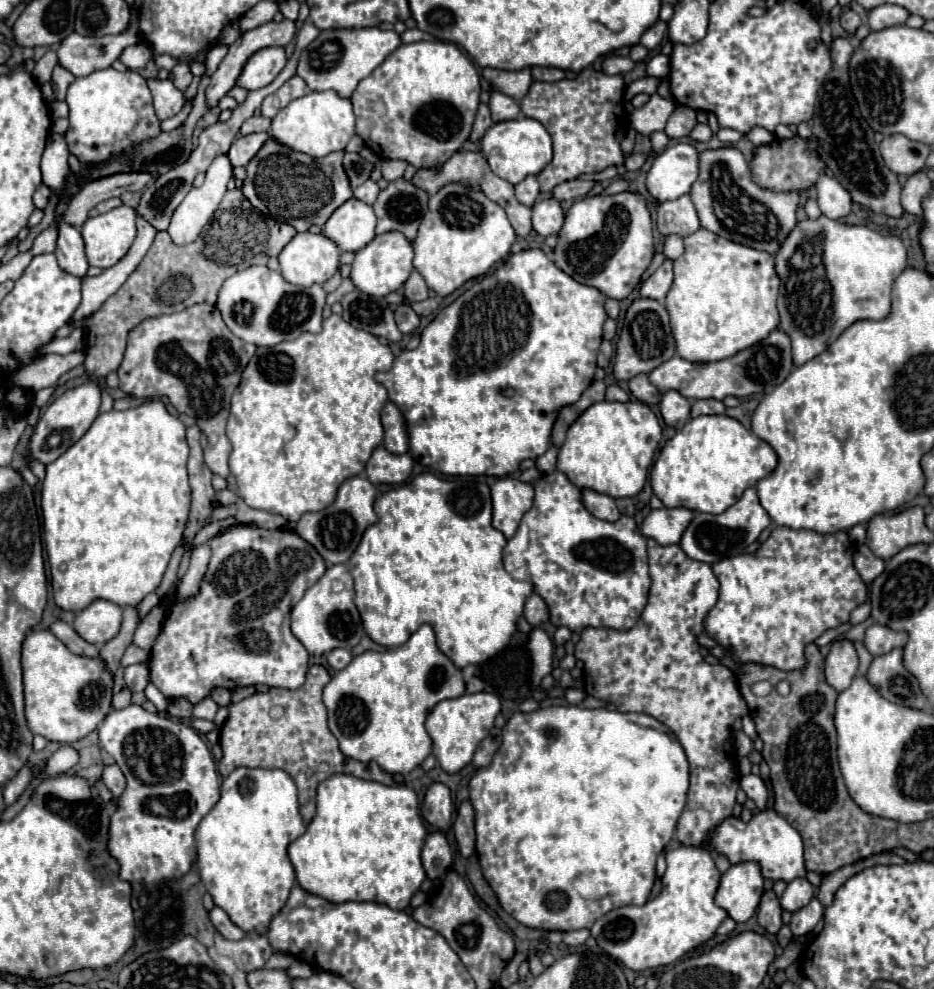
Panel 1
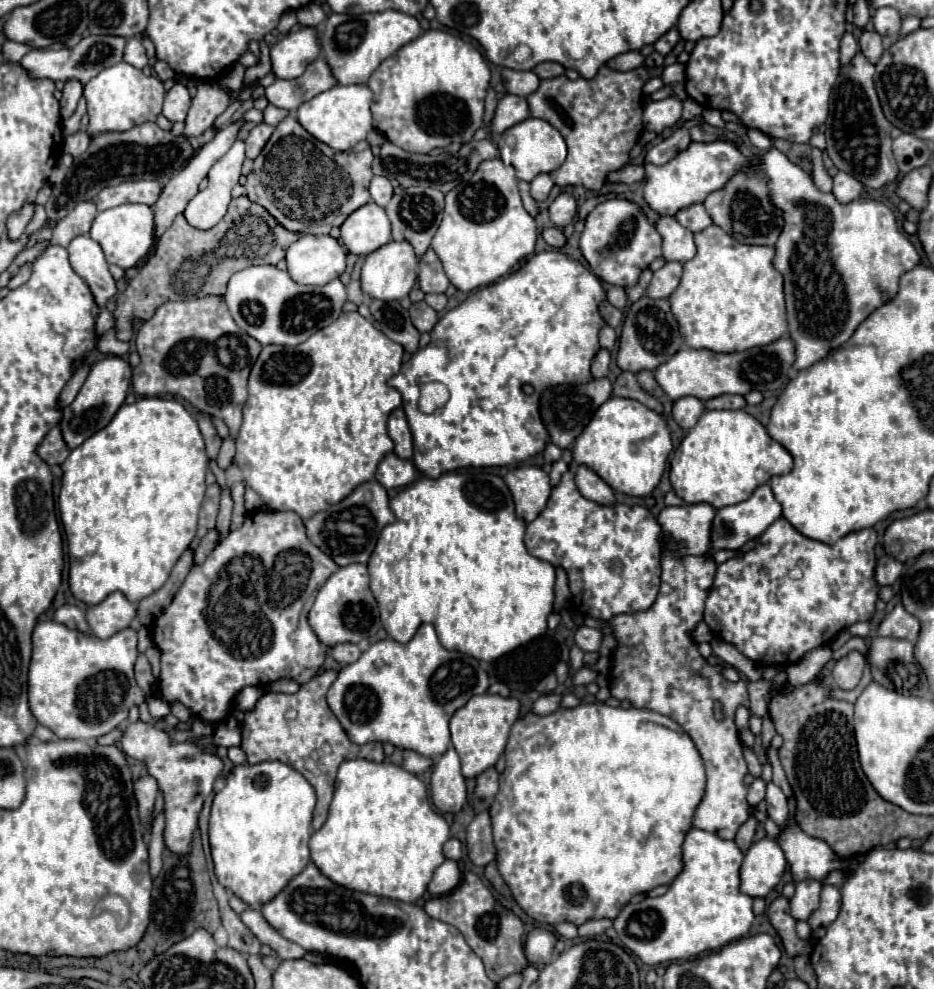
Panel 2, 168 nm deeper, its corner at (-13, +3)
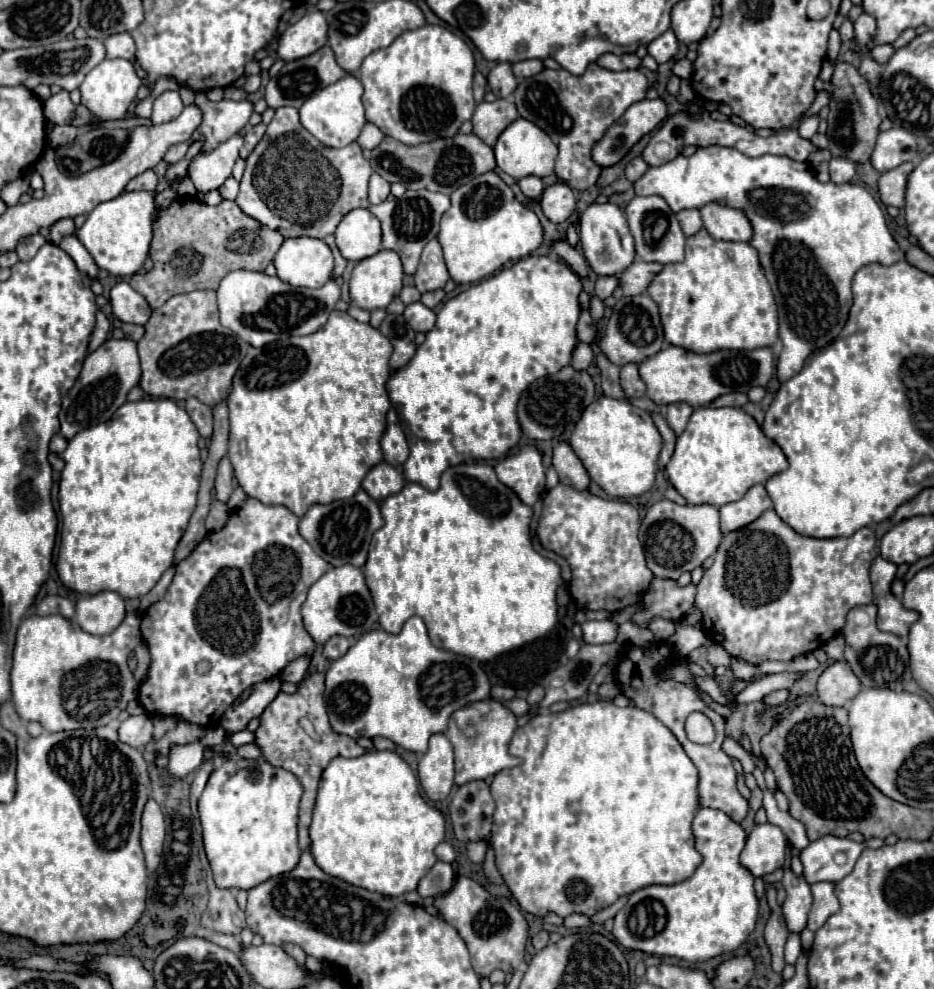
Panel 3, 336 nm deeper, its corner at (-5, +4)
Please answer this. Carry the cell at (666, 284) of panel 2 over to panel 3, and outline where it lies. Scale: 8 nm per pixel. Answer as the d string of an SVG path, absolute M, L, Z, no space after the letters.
M634 262L620 274L620 288L624 290L626 296L636 296L644 294L652 278L660 272L662 264L648 264L648 262Z

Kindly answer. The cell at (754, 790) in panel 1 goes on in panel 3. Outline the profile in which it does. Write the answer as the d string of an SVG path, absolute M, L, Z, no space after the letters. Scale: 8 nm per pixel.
M770 790L764 792L764 808L766 808L766 814L768 814L768 822L780 826L786 834L786 838L792 842L792 846L796 850L804 850L810 840L806 836L806 828L802 826L802 822L794 820L788 812L780 812L778 806L776 806L776 800L774 800L774 794Z

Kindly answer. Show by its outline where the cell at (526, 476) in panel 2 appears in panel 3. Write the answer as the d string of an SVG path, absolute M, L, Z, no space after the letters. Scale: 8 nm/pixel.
M524 446L516 454L502 458L496 464L496 474L502 484L512 488L524 504L534 504L544 490L542 456L534 446Z

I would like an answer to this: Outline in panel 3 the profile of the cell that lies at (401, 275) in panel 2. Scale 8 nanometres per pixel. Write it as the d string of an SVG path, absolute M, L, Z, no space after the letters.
M394 250L360 260L350 276L350 300L362 310L386 308L402 288L402 262Z

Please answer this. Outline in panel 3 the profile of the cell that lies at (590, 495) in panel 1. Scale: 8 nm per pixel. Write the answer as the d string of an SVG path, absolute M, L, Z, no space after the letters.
M558 442L554 446L554 468L560 476L560 482L576 488L586 490L590 484L590 478L586 474L586 468L582 466L580 458L574 454L568 442Z

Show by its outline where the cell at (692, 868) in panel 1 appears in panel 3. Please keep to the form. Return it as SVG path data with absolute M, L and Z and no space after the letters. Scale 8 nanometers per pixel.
M702 806L694 818L694 836L696 836L696 850L704 856L698 870L680 884L646 886L632 892L624 908L614 916L612 934L622 946L686 962L706 962L710 958L734 952L748 940L750 932L756 928L758 898L754 892L754 876L740 864L740 852L744 850L746 844L744 828L730 816L726 816L722 810Z

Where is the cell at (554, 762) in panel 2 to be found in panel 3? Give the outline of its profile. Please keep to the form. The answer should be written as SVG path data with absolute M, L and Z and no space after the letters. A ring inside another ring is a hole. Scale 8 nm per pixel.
M599 700L594 703L583 703L550 716L534 716L526 728L520 728L510 744L510 754L522 758L522 764L510 770L502 770L494 776L492 782L492 798L496 802L494 812L494 828L490 846L496 852L496 866L500 874L504 876L504 882L508 884L512 896L518 900L520 908L524 912L530 912L534 916L546 916L548 912L556 912L558 916L568 914L584 914L592 916L598 910L614 904L620 896L632 894L644 886L652 884L678 884L684 882L694 874L694 870L700 866L702 856L698 850L694 850L694 834L692 834L692 820L694 814L700 808L700 796L698 796L698 770L676 740L676 736L650 712L640 710L636 706L618 708L610 700ZM540 738L542 752L534 752L534 744Z

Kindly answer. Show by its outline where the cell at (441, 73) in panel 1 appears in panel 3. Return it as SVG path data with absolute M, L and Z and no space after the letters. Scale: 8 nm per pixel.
M426 24L418 30L404 30L388 48L372 52L360 66L360 82L364 86L364 108L368 122L376 124L382 134L396 138L402 144L416 146L436 138L454 136L462 122L470 120L476 108L472 98L474 54L470 46L444 26Z

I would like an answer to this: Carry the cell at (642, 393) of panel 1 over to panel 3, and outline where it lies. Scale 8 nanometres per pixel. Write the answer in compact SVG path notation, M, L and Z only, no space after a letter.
M630 364L630 366L622 366L620 368L620 386L626 394L626 398L642 398L646 394L646 384L642 382L640 374L638 374L638 366Z

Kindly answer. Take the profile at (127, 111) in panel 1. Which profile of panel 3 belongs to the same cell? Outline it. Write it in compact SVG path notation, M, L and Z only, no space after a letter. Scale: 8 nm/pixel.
M116 58L116 60L102 60L98 66L94 66L84 82L80 84L80 92L82 92L82 104L100 120L120 120L126 116L128 106L132 104L132 100L136 98L136 92L140 88L142 80L134 70L134 64L130 60L124 58Z

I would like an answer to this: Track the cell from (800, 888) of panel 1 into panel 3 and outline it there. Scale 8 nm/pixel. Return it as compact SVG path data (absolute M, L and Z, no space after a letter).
M790 858L784 862L782 884L786 888L786 902L782 906L786 926L790 932L800 934L808 922L808 912L812 906L812 892L810 892L810 884L804 880L804 876L796 876L790 870Z

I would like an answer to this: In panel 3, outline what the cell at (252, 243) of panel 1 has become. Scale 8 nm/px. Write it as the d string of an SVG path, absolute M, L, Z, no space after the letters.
M176 198L168 208L160 210L158 218L154 220L154 238L150 246L150 254L154 260L154 268L150 272L138 272L134 274L128 284L140 292L152 308L162 306L168 298L176 294L186 294L198 288L216 290L220 280L232 272L232 270L254 270L264 272L266 266L272 262L274 254L282 246L284 238L278 230L270 230L262 226L258 220L246 216L236 202L222 200L218 206L208 206L196 198Z

